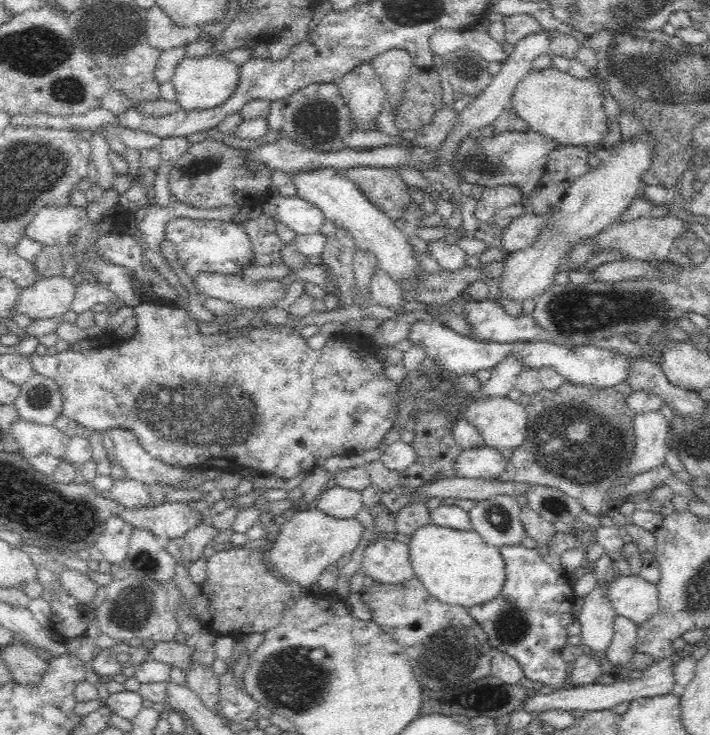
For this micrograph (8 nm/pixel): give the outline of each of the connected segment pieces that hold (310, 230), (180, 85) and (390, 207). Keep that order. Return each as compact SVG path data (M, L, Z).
M274 193L271 198L276 205L276 218L296 235L320 233L326 220L314 204L298 196L281 196L278 193Z
M214 54L194 58L186 56L174 69L171 83L176 91L177 102L183 110L210 110L222 106L224 102L228 102L228 98L232 98L232 94L238 88L239 76L239 66L223 56Z
M354 167L343 170L343 173L360 187L372 205L393 221L402 218L410 206L409 187L395 168Z

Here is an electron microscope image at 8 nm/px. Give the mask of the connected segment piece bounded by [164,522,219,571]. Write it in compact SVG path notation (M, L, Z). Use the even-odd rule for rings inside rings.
M201 523L189 530L182 538L166 541L165 548L174 557L174 560L188 571L192 562L207 551L208 544L219 533L212 525Z

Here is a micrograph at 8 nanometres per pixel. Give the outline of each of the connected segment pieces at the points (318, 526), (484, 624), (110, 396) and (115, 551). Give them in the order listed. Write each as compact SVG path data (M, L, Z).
M311 507L294 513L292 518L281 526L276 540L268 550L264 550L265 560L272 572L282 574L283 581L296 582L303 589L317 582L318 577L344 555L358 546L364 526L356 518L338 519Z
M576 530L577 533L556 531L547 546L537 549L524 545L500 547L506 565L506 584L502 592L491 601L467 608L496 652L514 658L526 678L551 686L552 691L568 687L569 664L562 659L561 650L569 636L566 629L576 621L572 613L576 597L561 558L567 550L582 547L581 530Z
M142 302L134 307L133 316L136 317L137 326L134 335L129 339L121 338L116 330L109 326L97 337L86 337L72 343L61 353L54 355L46 353L40 356L34 352L26 357L30 357L35 374L51 378L59 386L64 396L62 415L71 421L76 420L80 426L85 426L90 431L108 433L111 429L130 430L148 454L174 468L187 468L198 464L202 468L219 469L222 472L228 471L235 474L247 467L252 467L257 473L270 473L282 480L289 480L304 470L309 473L316 466L315 459L319 457L324 459L333 456L350 457L368 450L377 450L398 418L398 390L403 386L386 377L378 361L376 344L371 338L362 338L360 334L342 333L326 340L322 350L314 350L308 346L307 339L304 339L298 330L288 325L266 324L261 328L249 327L233 329L228 333L202 335L198 330L197 322L186 313L184 306L169 307Z
M112 516L102 527L97 546L102 558L111 565L122 565L129 546L133 527L118 516Z

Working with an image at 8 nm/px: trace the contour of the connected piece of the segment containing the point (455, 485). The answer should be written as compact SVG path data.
M448 478L438 482L424 484L420 488L420 495L431 498L468 499L480 502L504 494L511 498L528 494L530 486L527 483L501 482L496 479Z

